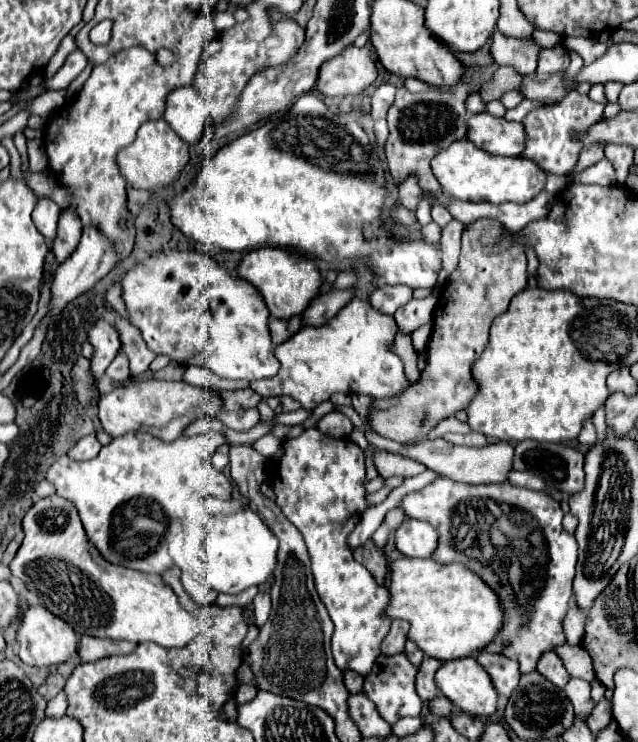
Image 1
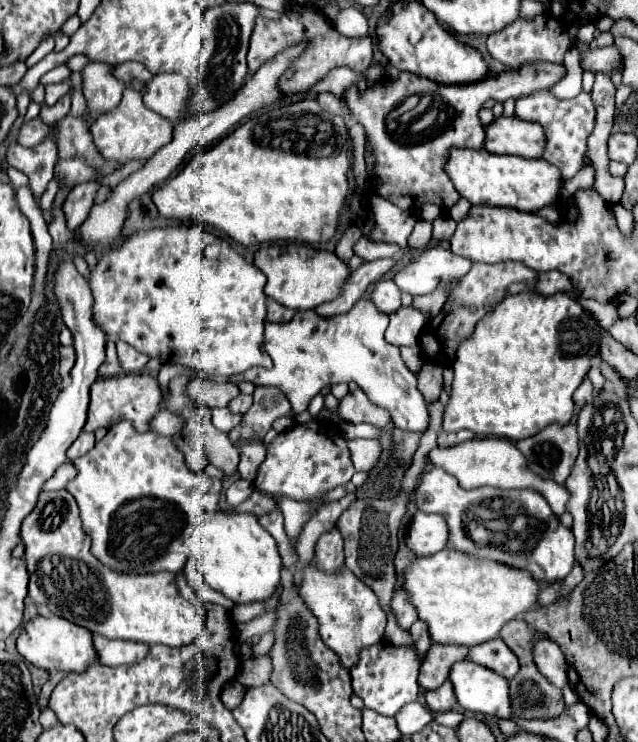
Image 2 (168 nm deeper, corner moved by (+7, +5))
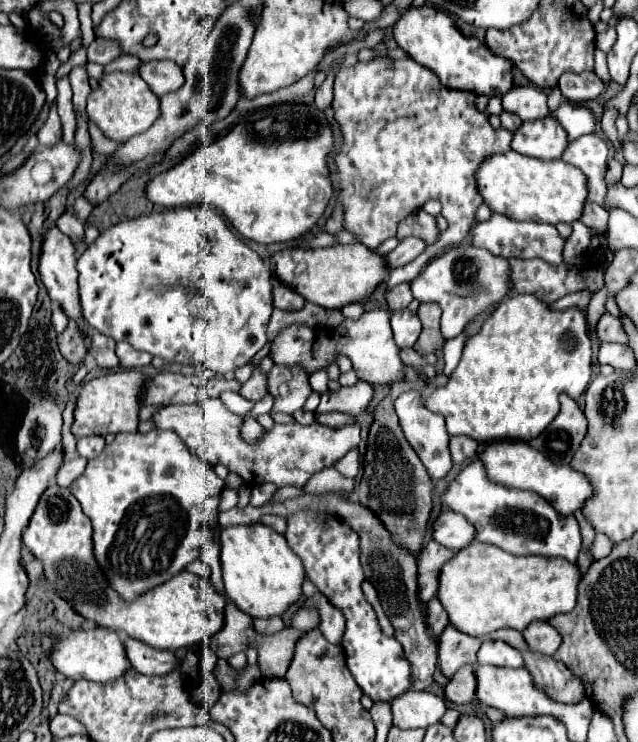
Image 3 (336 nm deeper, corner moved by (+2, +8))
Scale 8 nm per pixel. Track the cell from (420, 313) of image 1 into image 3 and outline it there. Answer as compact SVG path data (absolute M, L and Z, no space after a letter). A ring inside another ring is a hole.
M400 309L392 315L390 319L392 323L392 331L394 331L394 339L396 339L396 345L400 349L404 347L414 347L420 331L422 331L422 325L420 325L420 319L416 313L410 313L408 309Z

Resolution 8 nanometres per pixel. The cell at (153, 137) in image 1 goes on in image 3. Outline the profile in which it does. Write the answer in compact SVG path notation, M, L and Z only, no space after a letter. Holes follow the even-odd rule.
M112 71L104 73L104 77L98 81L98 87L90 91L86 111L108 139L128 141L132 135L144 133L158 119L160 99L150 91L148 83L138 73Z

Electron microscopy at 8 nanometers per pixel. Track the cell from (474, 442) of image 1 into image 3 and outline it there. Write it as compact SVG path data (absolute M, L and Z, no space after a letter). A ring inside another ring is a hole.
M452 437L450 439L450 451L452 451L452 459L458 465L468 463L478 449L478 441L468 439L468 437Z

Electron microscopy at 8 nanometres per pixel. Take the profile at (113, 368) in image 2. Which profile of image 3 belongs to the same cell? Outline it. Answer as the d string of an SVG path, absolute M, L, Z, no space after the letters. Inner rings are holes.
M90 331L90 349L88 353L94 357L98 367L114 369L118 367L118 357L114 353L114 339L108 339L106 335L100 335L98 331Z

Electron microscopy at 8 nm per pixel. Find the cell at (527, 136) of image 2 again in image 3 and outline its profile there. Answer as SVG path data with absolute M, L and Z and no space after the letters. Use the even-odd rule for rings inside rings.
M554 117L526 121L514 133L512 149L542 161L560 159L568 147L568 135Z

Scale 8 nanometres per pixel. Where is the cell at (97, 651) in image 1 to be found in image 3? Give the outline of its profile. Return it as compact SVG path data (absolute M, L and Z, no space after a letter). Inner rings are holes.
M128 639L124 645L130 665L142 675L168 675L180 663L180 659L172 651L152 649L150 645L136 639Z

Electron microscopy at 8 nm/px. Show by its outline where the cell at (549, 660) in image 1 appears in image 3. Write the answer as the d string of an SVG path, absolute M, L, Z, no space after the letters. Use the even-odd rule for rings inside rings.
M534 621L522 635L524 635L528 647L542 655L554 655L562 641L558 631L554 627L550 627L550 623L542 623L542 621Z

